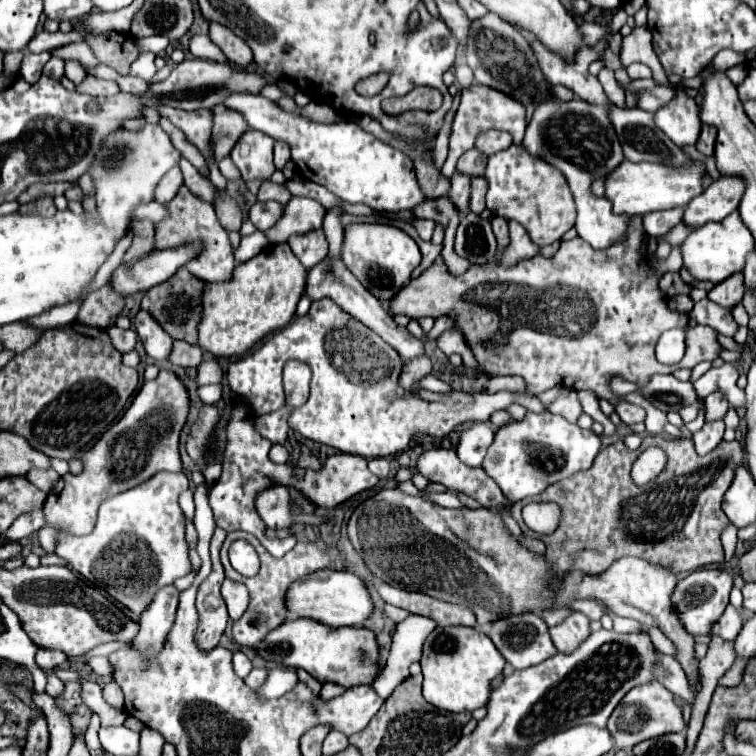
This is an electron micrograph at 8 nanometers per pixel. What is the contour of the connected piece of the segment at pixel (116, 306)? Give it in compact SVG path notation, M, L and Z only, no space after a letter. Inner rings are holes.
M110 284L88 294L84 306L80 308L76 320L84 325L102 328L112 325L114 318L124 308L124 296L118 294Z

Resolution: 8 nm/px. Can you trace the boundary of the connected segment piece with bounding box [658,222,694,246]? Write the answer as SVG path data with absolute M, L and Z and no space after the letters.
M681 222L675 228L673 228L670 232L666 233L664 236L658 238L658 243L660 241L666 241L671 246L676 246L681 244L686 237L693 231L693 227L684 224Z

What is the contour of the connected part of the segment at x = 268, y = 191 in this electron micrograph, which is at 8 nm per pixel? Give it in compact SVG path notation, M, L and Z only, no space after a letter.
M262 182L262 186L260 186L260 190L258 190L258 200L278 200L278 202L282 202L282 204L286 204L290 198L292 198L292 194L288 192L288 188L286 186L282 186L282 184L276 184L276 182Z

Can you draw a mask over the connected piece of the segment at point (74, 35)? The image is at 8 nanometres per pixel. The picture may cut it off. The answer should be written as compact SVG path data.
M42 30L42 32L38 32L38 34L30 40L28 50L40 54L40 52L50 52L50 50L54 50L54 48L58 48L58 46L64 46L64 44L70 44L70 42L80 42L80 40L82 40L82 34L80 34L80 32L68 32L68 34L54 32L54 34L52 34L52 32Z

